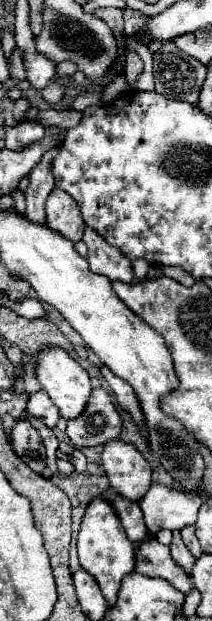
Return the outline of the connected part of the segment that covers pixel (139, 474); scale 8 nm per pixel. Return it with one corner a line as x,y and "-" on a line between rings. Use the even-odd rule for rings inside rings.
119,439
105,443
101,461
113,491
133,501
145,495
151,485
151,465
131,443

